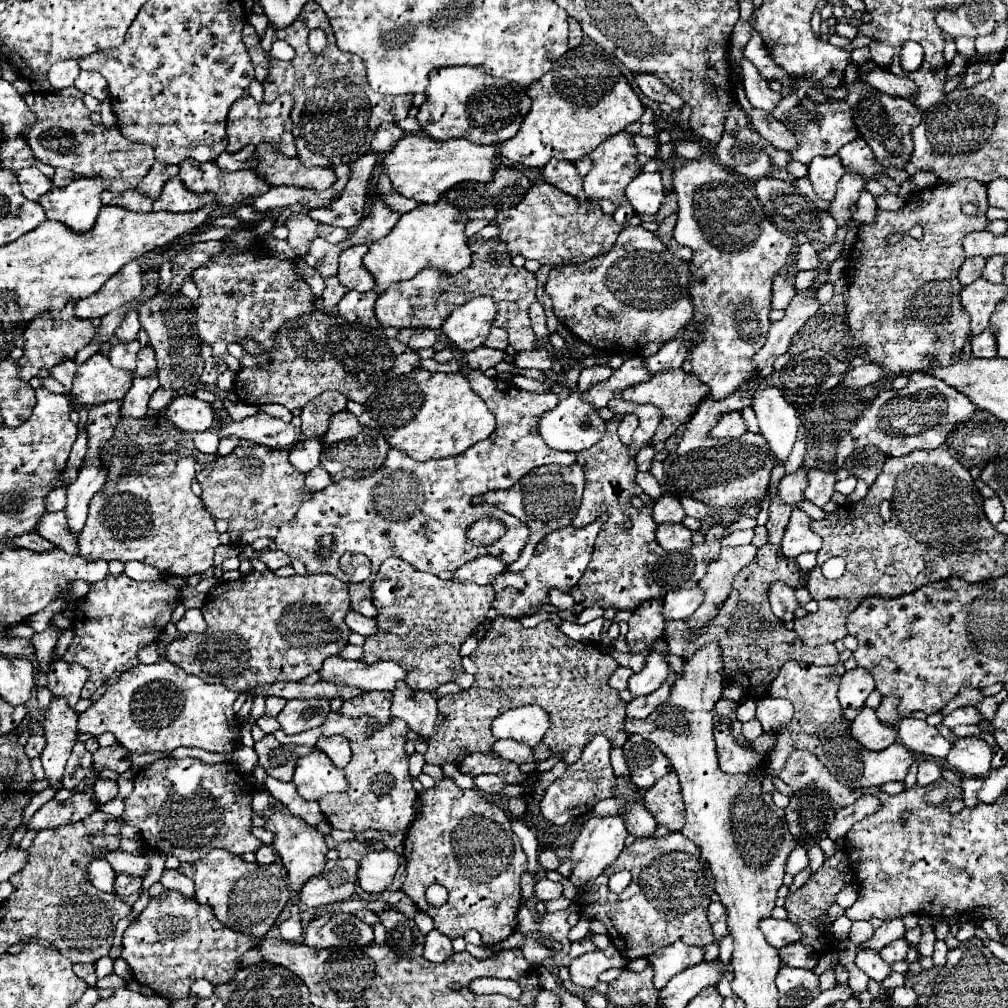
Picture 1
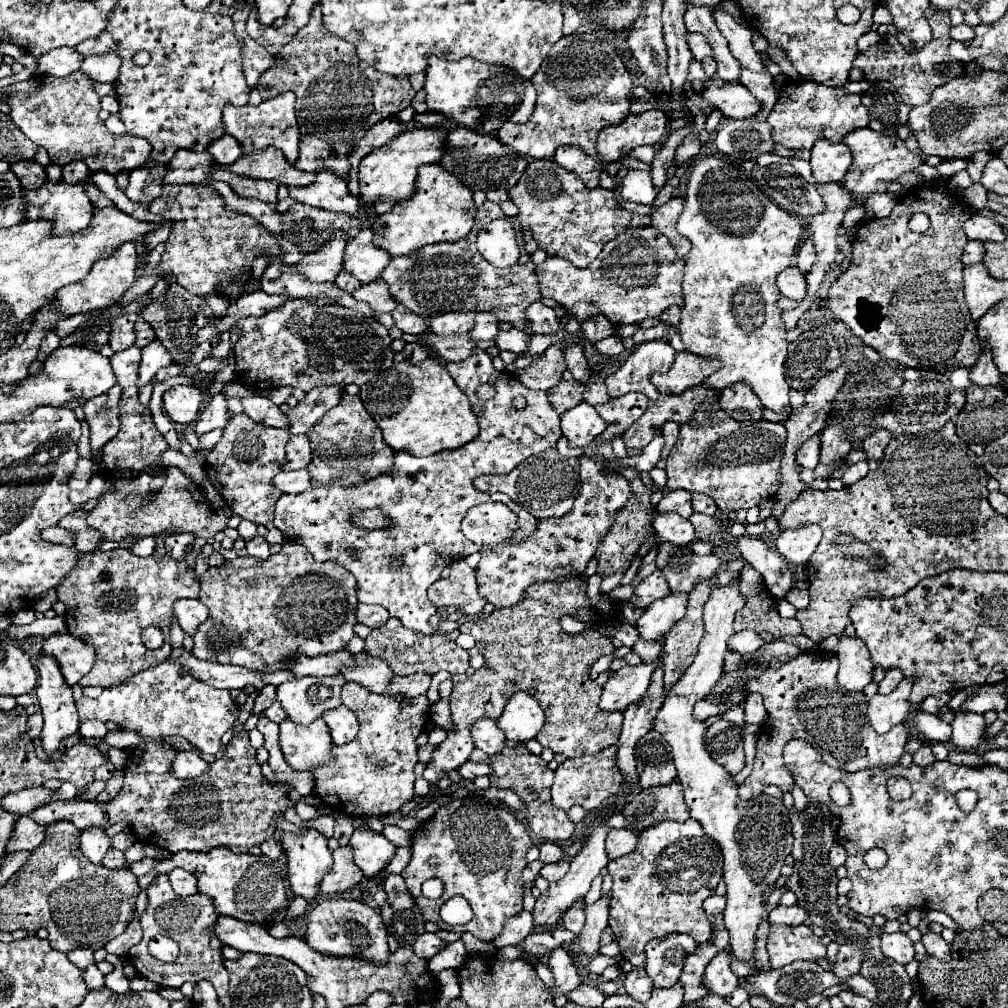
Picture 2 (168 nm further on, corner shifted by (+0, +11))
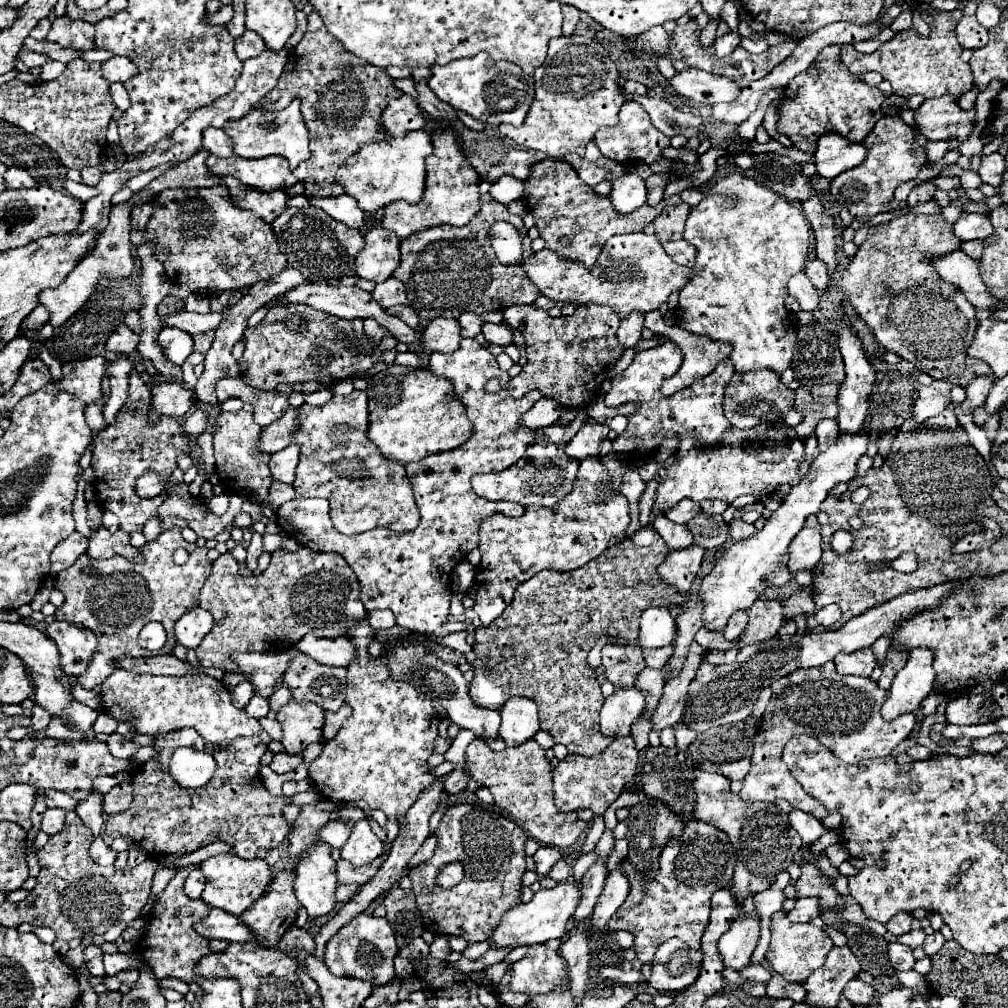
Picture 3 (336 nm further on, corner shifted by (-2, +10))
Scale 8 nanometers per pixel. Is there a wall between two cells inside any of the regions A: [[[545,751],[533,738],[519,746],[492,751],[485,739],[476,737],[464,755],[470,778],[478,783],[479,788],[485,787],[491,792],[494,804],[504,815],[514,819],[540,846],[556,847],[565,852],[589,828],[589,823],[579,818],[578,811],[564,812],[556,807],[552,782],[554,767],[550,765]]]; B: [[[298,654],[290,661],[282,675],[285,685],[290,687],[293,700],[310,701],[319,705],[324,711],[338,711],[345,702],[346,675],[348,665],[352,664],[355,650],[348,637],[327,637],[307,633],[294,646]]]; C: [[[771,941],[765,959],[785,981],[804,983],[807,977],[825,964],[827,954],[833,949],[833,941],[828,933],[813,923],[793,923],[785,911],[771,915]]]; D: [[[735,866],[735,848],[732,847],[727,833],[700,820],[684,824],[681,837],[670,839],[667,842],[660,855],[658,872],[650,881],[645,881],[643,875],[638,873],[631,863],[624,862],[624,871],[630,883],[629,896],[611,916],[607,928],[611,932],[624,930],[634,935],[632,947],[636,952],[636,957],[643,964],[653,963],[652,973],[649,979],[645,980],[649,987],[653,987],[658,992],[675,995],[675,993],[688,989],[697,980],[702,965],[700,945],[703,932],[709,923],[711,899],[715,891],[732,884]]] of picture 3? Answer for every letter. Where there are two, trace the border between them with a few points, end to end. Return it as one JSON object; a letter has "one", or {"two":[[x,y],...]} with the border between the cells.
{"A":"one","B":{"two":[[298,652],[304,652],[323,664],[345,668]]},"C":"one","D":{"two":[[699,950],[691,948],[678,937],[672,937],[655,951],[652,962]]}}

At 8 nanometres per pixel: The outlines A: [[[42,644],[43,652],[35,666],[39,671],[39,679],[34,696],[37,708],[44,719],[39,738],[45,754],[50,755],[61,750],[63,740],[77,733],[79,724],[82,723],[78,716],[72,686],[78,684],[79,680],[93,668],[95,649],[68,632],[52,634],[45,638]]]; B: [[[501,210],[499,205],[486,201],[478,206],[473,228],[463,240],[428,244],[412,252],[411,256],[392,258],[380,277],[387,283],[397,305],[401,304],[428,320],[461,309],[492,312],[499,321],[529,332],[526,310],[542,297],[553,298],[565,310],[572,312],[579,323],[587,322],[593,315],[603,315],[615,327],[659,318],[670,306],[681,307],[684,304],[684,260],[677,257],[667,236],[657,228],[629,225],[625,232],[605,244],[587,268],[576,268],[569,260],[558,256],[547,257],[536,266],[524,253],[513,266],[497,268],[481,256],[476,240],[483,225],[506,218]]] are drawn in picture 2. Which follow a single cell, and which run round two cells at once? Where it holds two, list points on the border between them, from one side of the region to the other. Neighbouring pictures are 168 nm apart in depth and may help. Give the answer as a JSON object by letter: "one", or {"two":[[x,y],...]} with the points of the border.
{"A":{"two":[[42,652],[44,655],[51,655],[54,658],[62,677],[71,686]]},"B":{"two":[[536,266],[534,272],[542,296]]}}

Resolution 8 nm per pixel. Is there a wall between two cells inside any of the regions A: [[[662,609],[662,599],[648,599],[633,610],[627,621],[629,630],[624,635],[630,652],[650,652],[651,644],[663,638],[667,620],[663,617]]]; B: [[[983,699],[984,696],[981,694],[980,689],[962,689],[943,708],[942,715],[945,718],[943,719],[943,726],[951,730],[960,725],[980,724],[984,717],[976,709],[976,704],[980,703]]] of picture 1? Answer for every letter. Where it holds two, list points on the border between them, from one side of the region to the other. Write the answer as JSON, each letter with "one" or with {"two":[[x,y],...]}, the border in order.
{"A":"one","B":{"two":[[975,707],[971,705],[959,706],[944,716]]}}

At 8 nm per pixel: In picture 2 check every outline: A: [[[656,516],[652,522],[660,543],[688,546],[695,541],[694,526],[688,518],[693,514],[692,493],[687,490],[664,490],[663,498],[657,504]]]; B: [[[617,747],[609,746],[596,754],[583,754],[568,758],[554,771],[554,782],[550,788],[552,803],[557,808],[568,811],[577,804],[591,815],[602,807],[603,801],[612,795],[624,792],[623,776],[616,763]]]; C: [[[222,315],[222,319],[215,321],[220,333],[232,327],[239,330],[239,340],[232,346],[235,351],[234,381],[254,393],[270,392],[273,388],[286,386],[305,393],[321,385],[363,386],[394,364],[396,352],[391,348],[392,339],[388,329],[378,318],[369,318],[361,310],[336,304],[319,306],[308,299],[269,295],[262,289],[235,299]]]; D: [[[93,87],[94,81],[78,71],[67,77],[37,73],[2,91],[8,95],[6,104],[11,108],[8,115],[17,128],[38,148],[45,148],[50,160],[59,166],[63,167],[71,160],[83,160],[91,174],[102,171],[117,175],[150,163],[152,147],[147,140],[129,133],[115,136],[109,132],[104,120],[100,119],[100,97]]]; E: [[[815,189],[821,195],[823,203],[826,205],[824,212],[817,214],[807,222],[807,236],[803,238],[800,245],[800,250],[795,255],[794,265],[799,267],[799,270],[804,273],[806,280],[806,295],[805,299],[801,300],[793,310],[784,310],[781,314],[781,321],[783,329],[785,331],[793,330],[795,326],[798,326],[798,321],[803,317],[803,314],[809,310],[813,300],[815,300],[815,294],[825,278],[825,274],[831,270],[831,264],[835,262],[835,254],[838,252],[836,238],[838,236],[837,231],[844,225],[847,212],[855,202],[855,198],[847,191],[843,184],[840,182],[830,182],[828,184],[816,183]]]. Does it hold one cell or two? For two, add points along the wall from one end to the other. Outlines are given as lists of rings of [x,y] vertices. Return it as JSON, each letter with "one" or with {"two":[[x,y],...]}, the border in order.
{"A":{"two":[[656,513],[676,511],[687,518]]},"B":"one","C":{"two":[[288,298],[260,315],[240,317],[233,326]]},"D":"one","E":{"two":[[809,237],[815,248],[815,260],[809,270],[804,273]]}}

